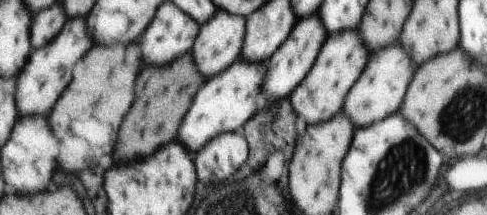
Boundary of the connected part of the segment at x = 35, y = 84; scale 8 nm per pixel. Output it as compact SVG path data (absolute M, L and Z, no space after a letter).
M86 17L69 19L63 30L56 36L56 39L40 49L33 50L25 67L20 72L18 89L16 89L16 93L18 93L18 113L21 114L20 119L44 115L44 113L50 113L54 109L54 105L60 99L62 91L70 85L78 61L92 49L92 39L88 37L86 25L90 29Z

